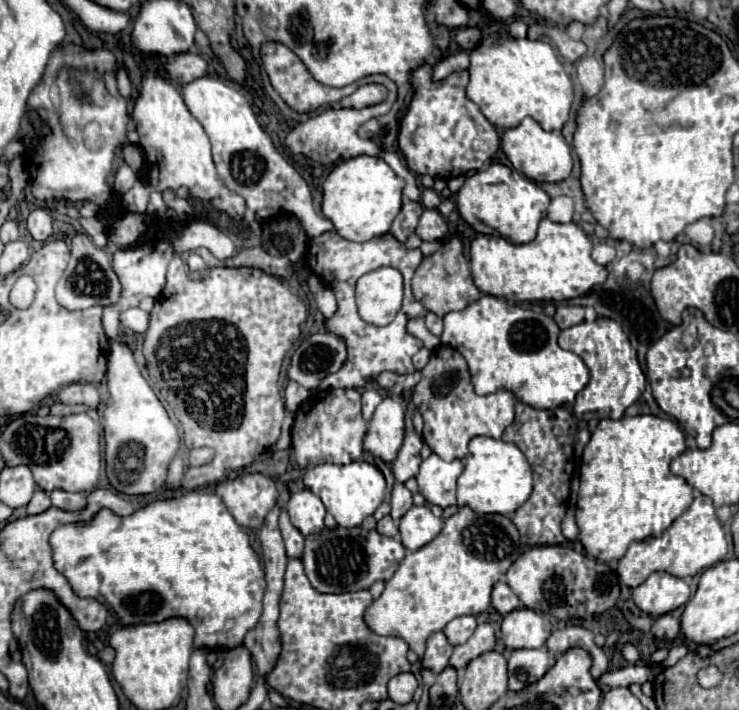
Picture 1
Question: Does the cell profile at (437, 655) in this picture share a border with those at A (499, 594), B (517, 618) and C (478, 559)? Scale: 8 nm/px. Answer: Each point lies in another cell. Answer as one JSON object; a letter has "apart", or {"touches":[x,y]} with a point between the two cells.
{"A":"apart","B":"apart","C":{"touches":[430,635]}}

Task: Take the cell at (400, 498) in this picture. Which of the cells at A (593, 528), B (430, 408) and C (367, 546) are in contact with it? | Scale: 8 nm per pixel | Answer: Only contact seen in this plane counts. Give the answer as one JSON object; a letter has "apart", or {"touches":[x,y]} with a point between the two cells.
{"A":"apart","B":"apart","C":"apart"}

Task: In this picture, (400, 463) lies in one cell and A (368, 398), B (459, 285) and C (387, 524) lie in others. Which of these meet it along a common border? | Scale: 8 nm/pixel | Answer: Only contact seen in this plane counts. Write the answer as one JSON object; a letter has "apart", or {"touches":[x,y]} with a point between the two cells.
{"A":"apart","B":"apart","C":"apart"}

